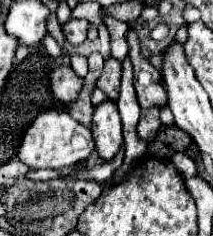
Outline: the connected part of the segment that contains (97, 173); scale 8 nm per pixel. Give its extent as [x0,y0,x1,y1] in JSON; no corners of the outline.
[67,148,124,183]

